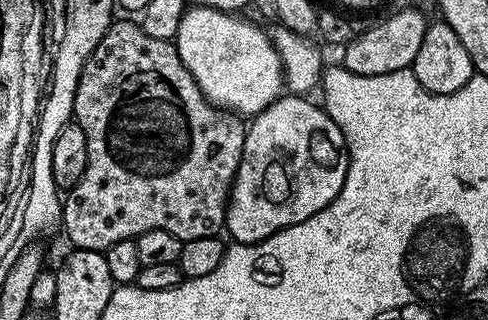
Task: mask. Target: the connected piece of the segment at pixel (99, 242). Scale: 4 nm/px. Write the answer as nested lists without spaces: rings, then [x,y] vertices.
[[[122,19],[111,22],[109,29],[100,37],[96,49],[86,58],[86,64],[76,80],[74,94],[73,118],[84,129],[84,137],[88,137],[88,165],[84,169],[84,177],[65,196],[62,203],[60,227],[66,230],[68,238],[74,242],[73,246],[79,251],[105,252],[116,241],[125,239],[135,240],[138,236],[148,233],[148,229],[168,229],[183,241],[196,237],[208,237],[218,235],[226,226],[226,204],[230,201],[230,188],[234,185],[234,174],[242,160],[242,150],[246,140],[247,124],[237,114],[225,109],[219,109],[206,98],[206,94],[198,87],[198,82],[192,77],[192,73],[180,61],[177,46],[171,40],[160,37],[148,37],[144,29],[137,22],[129,23]]]

